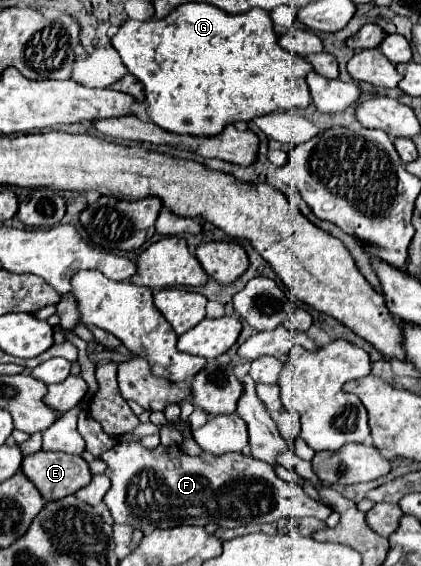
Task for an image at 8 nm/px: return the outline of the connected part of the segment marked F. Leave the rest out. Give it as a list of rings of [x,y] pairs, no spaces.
[[[117,443],[113,449],[105,451],[101,455],[101,459],[107,463],[107,469],[105,469],[105,475],[111,479],[111,489],[107,491],[107,495],[103,497],[103,503],[109,507],[111,515],[113,515],[113,521],[115,523],[127,523],[143,533],[151,533],[155,529],[169,529],[169,527],[177,527],[177,525],[203,525],[203,527],[241,527],[241,525],[263,525],[263,523],[273,523],[277,519],[283,519],[283,517],[317,517],[321,521],[325,521],[329,515],[331,515],[331,509],[323,503],[317,503],[313,501],[301,487],[281,479],[275,469],[271,465],[267,465],[265,461],[255,461],[253,457],[245,457],[241,453],[229,453],[229,455],[221,455],[221,457],[215,457],[211,453],[201,453],[201,455],[187,455],[183,453],[179,447],[163,447],[159,445],[157,449],[147,449],[143,447],[141,443]]]

